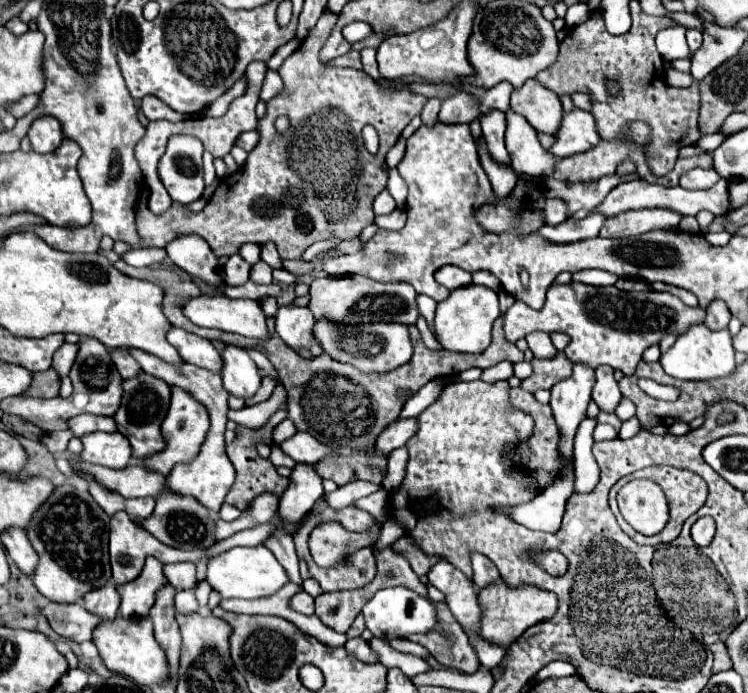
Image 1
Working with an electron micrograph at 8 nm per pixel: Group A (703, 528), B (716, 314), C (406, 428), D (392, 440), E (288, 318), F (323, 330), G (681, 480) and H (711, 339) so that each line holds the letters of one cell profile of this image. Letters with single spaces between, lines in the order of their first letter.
A
B
C D
E
F
G
H

